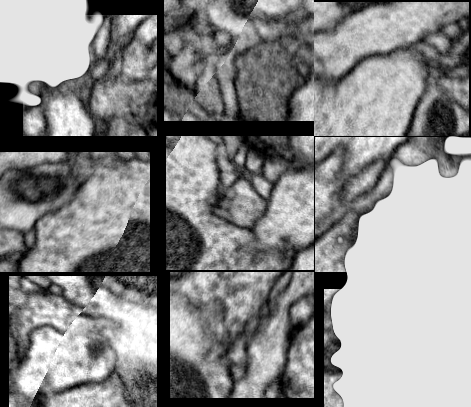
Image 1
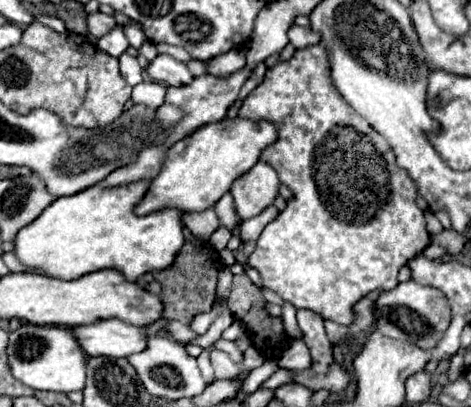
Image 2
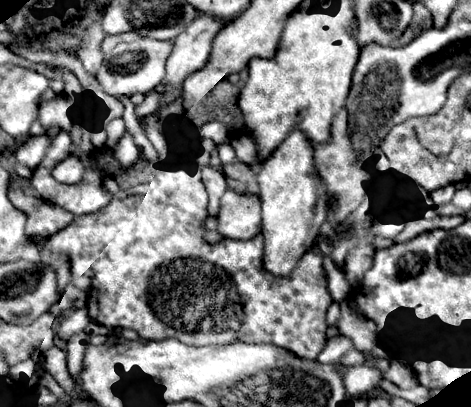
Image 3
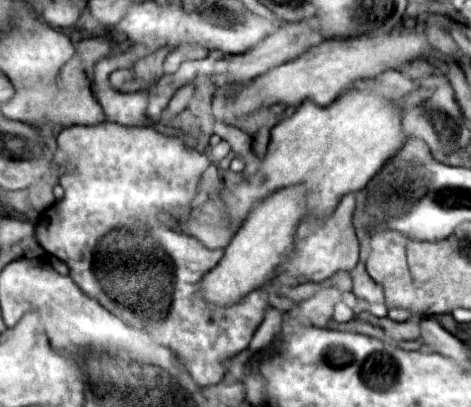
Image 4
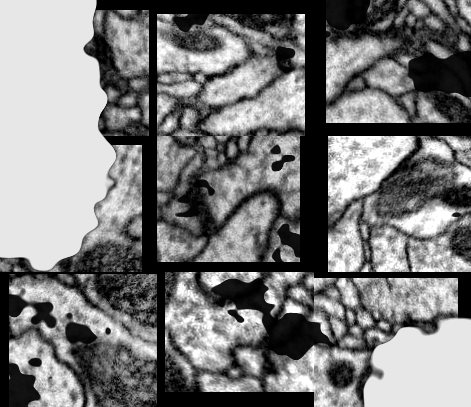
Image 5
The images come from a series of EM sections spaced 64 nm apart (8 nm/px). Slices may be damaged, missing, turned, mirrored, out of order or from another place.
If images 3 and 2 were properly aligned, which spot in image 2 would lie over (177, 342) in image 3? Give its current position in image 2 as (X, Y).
(398, 158)

